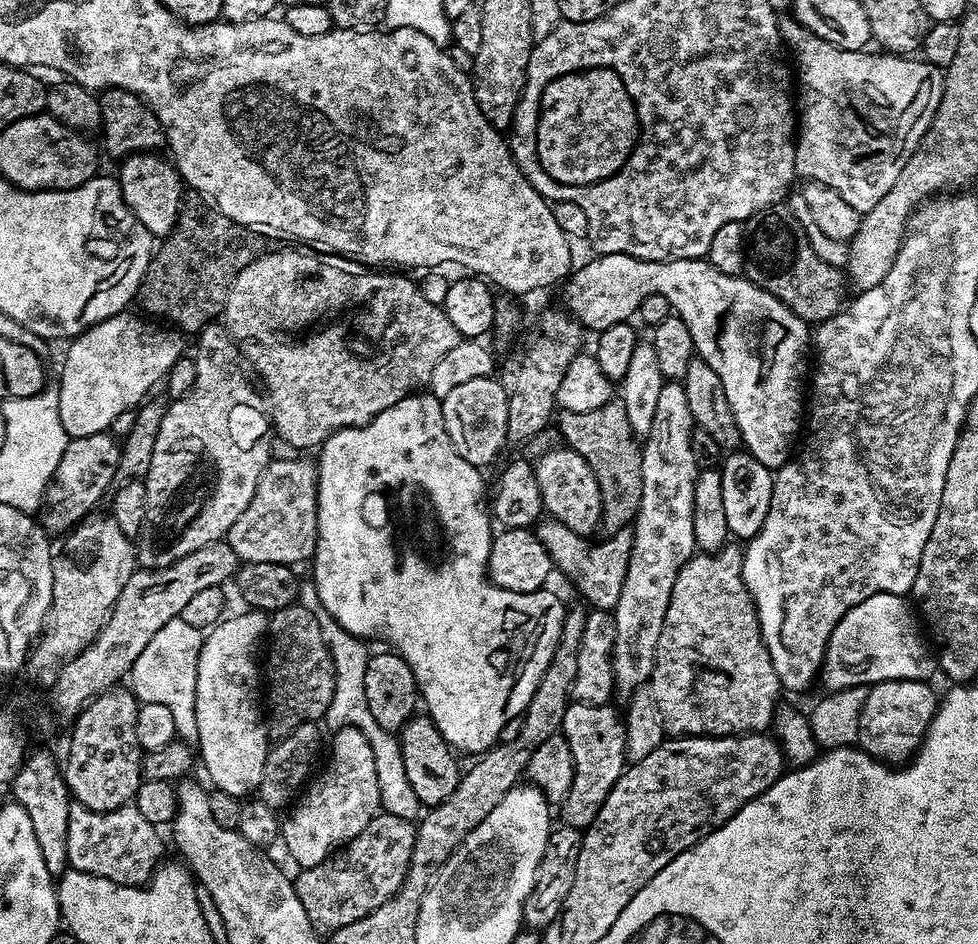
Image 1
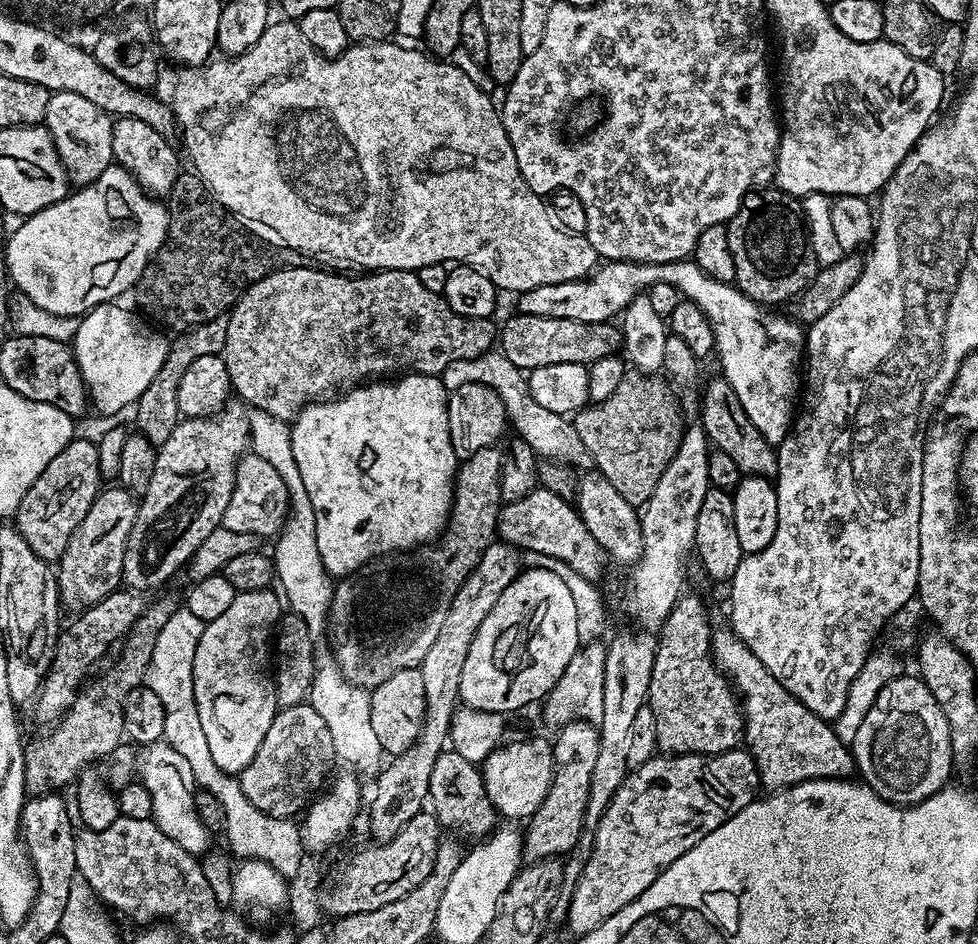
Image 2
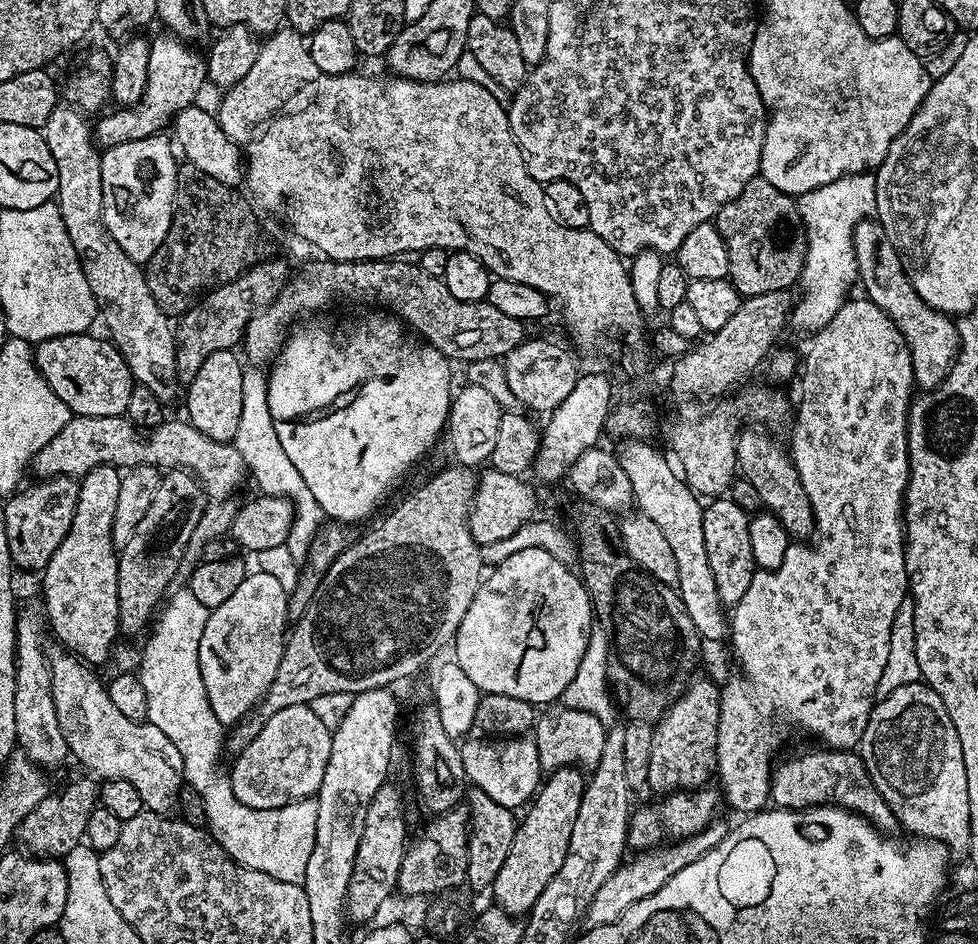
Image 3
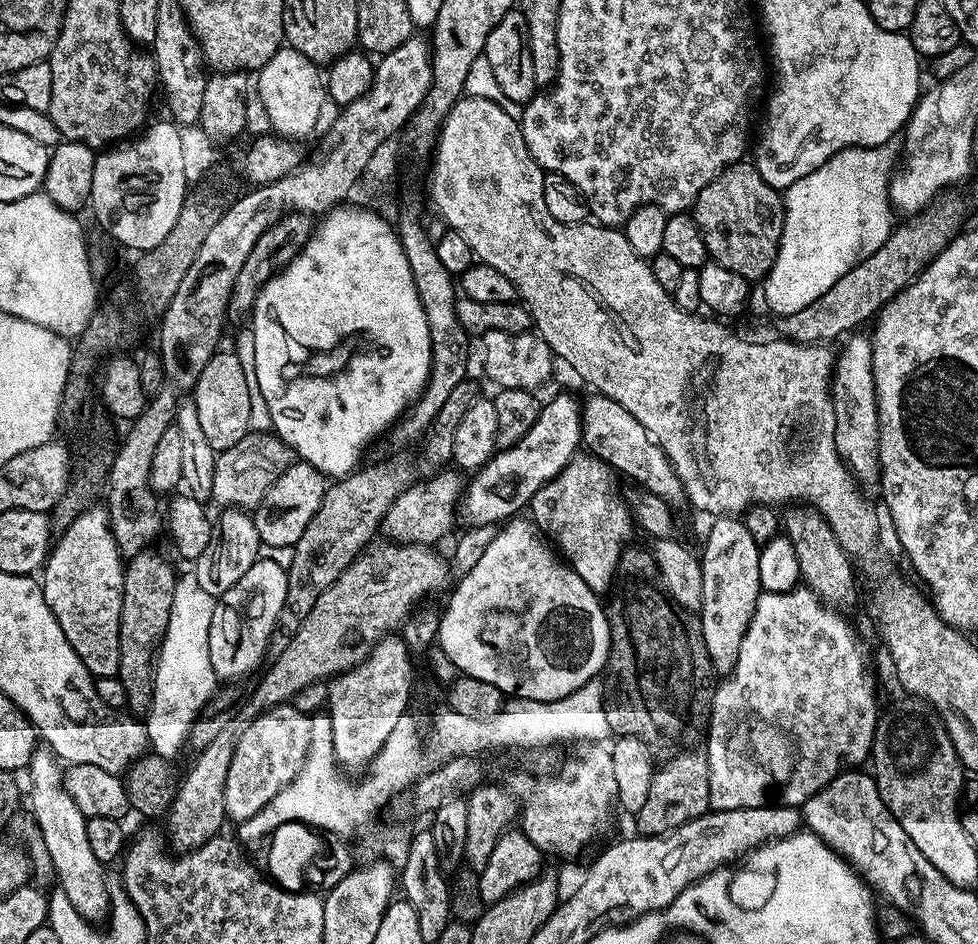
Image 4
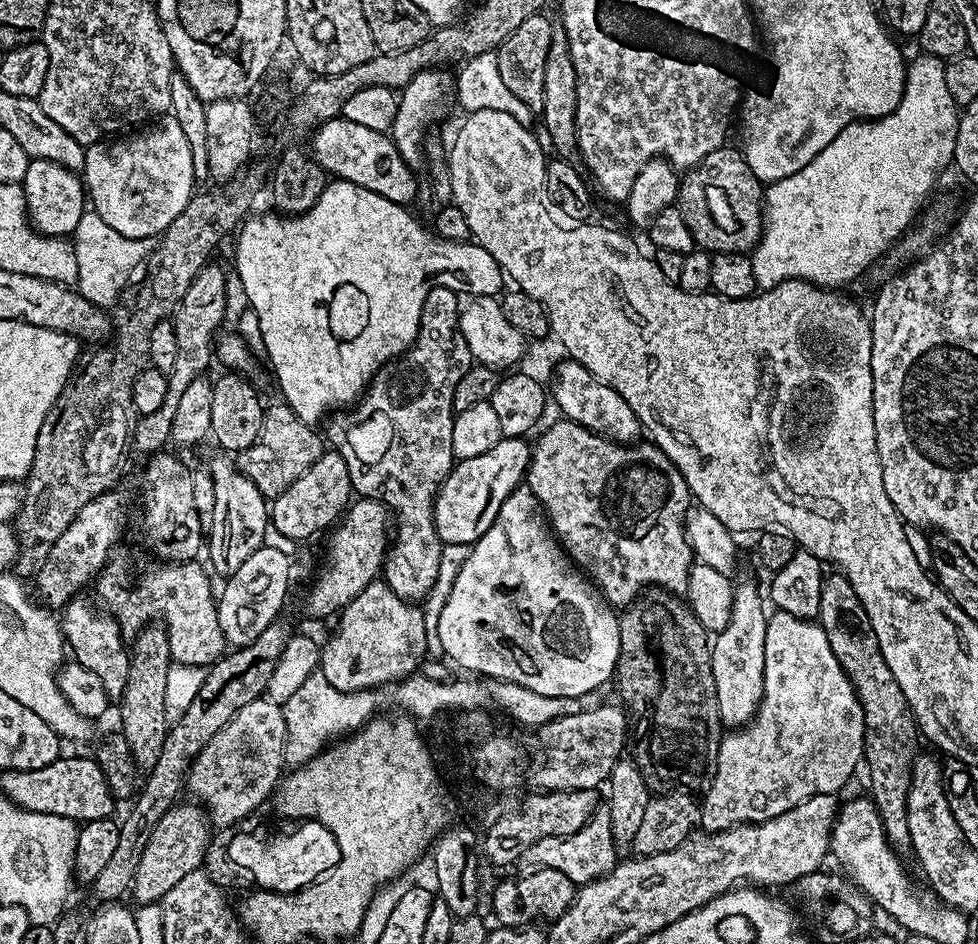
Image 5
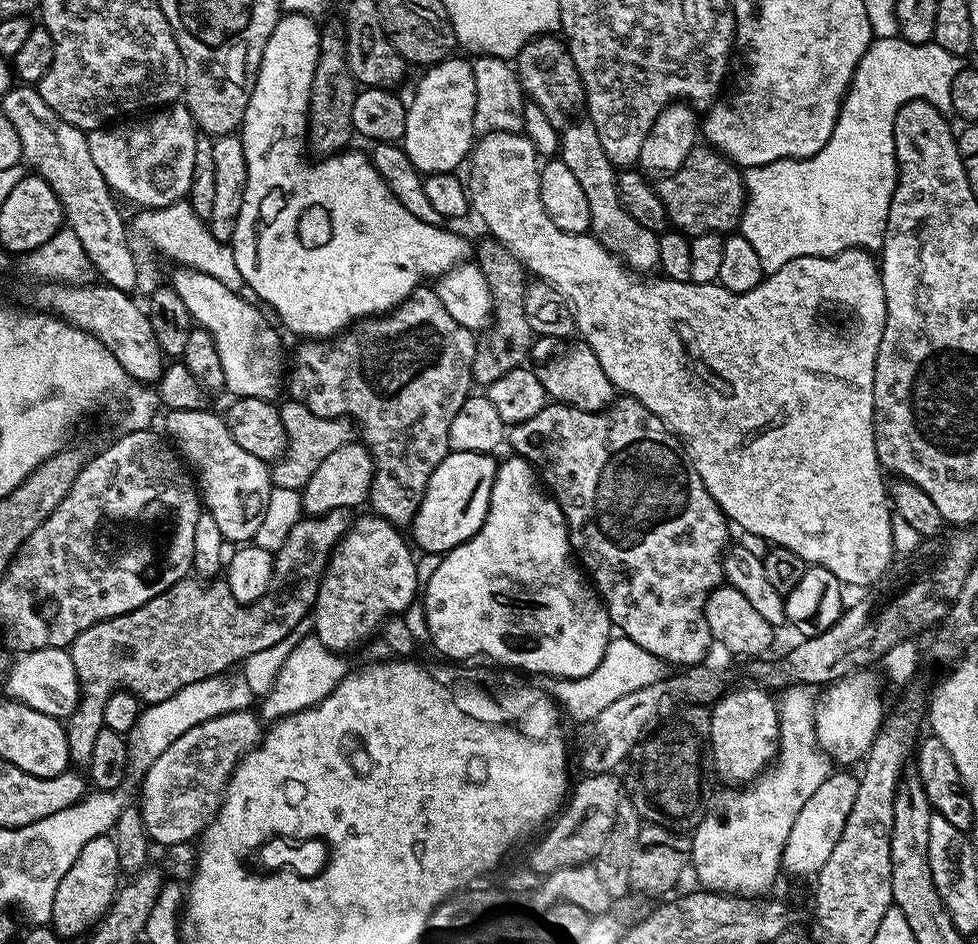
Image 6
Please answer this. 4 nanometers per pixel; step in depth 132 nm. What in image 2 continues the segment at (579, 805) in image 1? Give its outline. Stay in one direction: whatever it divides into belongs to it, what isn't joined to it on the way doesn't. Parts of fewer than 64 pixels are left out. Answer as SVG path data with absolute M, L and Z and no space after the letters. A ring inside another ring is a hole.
M575 720L564 725L555 735L552 745L554 774L550 790L546 790L542 806L538 806L534 815L527 817L528 829L522 832L522 856L528 862L560 858L571 853L586 828L584 815L590 798L590 777L594 775L594 766L598 762L600 733L597 725Z

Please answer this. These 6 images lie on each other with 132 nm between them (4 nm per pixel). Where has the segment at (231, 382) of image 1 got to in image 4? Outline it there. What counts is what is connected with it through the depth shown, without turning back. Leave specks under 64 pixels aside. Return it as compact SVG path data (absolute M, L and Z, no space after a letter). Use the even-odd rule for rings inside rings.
M152 551L137 552L127 561L124 570L118 675L122 684L126 686L126 708L132 714L147 713L151 706L157 652L164 641L166 626L170 622L170 610L174 606L174 586L178 575L177 569L172 569L172 564L166 557Z

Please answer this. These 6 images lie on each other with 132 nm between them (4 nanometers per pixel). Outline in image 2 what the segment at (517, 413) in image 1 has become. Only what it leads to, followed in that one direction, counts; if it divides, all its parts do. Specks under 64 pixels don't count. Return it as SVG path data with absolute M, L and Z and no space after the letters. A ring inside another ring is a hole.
M493 446L478 450L478 454L470 454L470 458L459 465L452 489L452 511L439 539L417 547L415 551L400 550L379 557L333 587L332 605L328 611L330 632L332 628L330 647L349 684L369 690L377 688L386 682L386 678L398 674L398 670L419 668L422 658L426 658L431 644L442 630L442 622L446 618L446 610L450 610L450 602L454 602L454 594L458 594L480 555L497 539L496 523L500 520L502 507L500 471L504 461L504 452L498 449Z

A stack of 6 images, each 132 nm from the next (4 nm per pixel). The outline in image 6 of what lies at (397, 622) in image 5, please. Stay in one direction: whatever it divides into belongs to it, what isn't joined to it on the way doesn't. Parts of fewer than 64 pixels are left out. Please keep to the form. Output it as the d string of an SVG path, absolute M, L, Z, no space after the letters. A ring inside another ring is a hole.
M367 515L360 516L357 520L355 517L349 523L347 534L336 543L336 549L324 567L324 576L320 580L320 589L316 595L316 606L310 616L311 623L316 623L314 634L330 651L341 654L347 653L347 648L362 643L372 631L375 633L388 616L404 614L408 608L413 607L422 588L416 569L417 557L405 533L378 515Z

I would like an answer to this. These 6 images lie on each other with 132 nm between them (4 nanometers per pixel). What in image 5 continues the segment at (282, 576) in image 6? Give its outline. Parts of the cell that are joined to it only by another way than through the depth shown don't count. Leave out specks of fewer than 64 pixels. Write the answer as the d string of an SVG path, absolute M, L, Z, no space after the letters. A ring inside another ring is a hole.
M356 498L349 503L338 523L331 529L332 537L328 540L328 553L324 556L324 565L316 576L316 585L308 596L308 608L324 620L327 616L335 617L340 609L347 606L353 598L368 584L381 575L384 557L390 547L390 513L388 507L374 498ZM124 547L112 549L104 569L94 581L94 589L100 595L99 603L116 621L120 635L135 638L141 628L162 622L175 663L196 667L215 664L225 651L226 641L216 613L218 600L214 592L212 596L212 584L208 581L206 568L204 573L200 562L155 562L148 568L142 557L135 556Z

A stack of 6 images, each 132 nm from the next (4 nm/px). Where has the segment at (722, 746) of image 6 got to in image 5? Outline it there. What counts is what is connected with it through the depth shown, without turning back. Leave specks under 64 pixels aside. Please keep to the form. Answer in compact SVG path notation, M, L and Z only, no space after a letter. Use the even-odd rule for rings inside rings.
M744 580L737 583L734 588L734 602L732 603L732 613L728 619L728 625L715 633L711 641L712 649L712 673L714 674L714 686L718 694L718 714L721 725L743 726L751 720L752 715L758 710L762 700L762 690L764 689L764 655L766 654L766 626L768 625L769 613L764 612L766 600L760 597L760 592L751 584Z

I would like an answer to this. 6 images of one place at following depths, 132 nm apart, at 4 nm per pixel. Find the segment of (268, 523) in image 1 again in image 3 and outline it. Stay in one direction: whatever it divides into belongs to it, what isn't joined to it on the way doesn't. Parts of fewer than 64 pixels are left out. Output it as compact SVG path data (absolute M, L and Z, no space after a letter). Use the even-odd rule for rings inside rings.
M127 415L110 418L73 416L42 450L38 450L38 454L32 458L30 468L40 478L79 478L94 470L94 466L103 464L113 464L121 470L137 468L139 464L154 464L161 470L190 472L200 481L213 501L235 497L244 476L246 480L242 454L238 454L235 443L223 444L214 438L206 438L202 430L198 430L184 418L165 419L157 428L143 432L128 421Z

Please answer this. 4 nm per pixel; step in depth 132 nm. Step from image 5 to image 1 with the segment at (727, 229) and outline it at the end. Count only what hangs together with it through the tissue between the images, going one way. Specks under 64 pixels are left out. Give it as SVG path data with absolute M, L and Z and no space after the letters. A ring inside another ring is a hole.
M777 206L758 210L744 224L744 270L743 275L752 283L778 298L795 316L802 318L809 325L819 326L822 321L835 316L845 307L844 288L846 276L835 264L827 264L818 258L814 246L808 237L809 229L786 206Z

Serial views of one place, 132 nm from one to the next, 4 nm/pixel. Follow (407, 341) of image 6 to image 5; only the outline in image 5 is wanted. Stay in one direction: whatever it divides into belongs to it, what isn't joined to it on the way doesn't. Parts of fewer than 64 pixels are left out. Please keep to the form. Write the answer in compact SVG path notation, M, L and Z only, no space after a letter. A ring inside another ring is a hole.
M431 288L426 294L426 302L422 302L422 318L416 340L407 352L376 372L351 411L337 411L326 420L327 439L346 462L346 470L350 470L353 493L360 498L374 498L382 502L394 517L394 535L384 557L382 580L390 586L390 590L394 590L394 594L409 602L423 602L430 594L438 578L438 564L445 546L434 522L434 506L436 495L454 467L454 386L458 386L458 378L466 375L474 364L466 338L462 338L461 307L462 300L456 297L454 289Z

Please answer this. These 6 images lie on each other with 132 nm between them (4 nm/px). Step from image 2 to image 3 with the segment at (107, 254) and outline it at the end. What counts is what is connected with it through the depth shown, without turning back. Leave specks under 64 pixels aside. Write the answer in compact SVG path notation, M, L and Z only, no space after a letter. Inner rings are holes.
M161 134L141 140L122 142L113 148L103 149L100 157L104 221L114 242L118 242L118 246L122 246L122 250L126 250L128 257L137 262L147 262L154 254L154 250L158 250L158 246L162 246L162 238L166 238L166 234L170 230L172 208L176 204L178 156L174 151L173 141L169 137L168 141L166 137L167 135Z

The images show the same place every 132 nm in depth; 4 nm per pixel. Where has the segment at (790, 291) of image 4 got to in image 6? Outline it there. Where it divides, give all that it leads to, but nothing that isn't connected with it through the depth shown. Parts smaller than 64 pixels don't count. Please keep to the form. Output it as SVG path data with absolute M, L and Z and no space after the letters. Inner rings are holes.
M903 38L895 39L873 39L872 45L866 50L866 54L862 54L862 58L854 70L854 78L852 79L851 86L848 88L848 94L844 97L840 107L840 113L836 119L834 130L830 134L826 146L822 146L822 150L818 150L818 154L808 156L804 160L779 160L778 162L770 162L766 166L754 166L743 173L746 199L744 201L744 213L738 225L738 232L739 235L746 238L746 242L750 242L750 246L754 246L754 250L758 250L758 258L762 261L764 273L777 272L779 268L786 266L786 262L790 262L794 258L802 258L803 256L837 256L838 253L846 251L847 248L863 248L865 250L879 250L883 248L886 218L890 214L890 198L896 189L897 170L895 159L888 157L887 160L884 156L876 157L880 152L879 146L876 145L876 139L879 138L880 132L884 132L884 140L892 141L894 138L894 118L898 114L900 107L911 100L923 100L929 95L928 91L932 88L932 68L928 64L944 64L943 83L945 85L950 85L954 82L954 74L958 74L958 70L962 67L961 57L942 50L934 42L911 44L911 42Z

